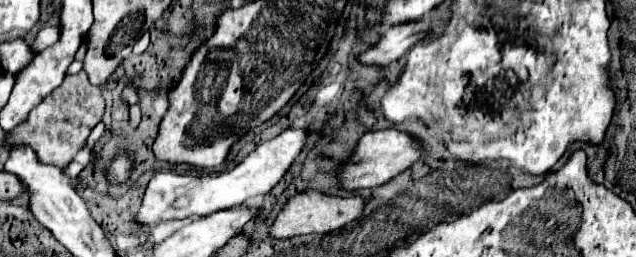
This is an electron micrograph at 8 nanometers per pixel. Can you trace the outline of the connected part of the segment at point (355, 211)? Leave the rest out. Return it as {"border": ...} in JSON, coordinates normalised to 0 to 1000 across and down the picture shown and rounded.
{"border":[[[476,739],[454,770],[454,786],[442,809],[436,833],[423,918],[429,934],[451,934],[461,918],[476,918],[476,911],[517,911],[524,895],[536,895],[542,872],[561,856],[574,809],[574,770],[564,755],[555,755],[549,770],[527,770],[527,763],[511,763],[498,739]]]}

